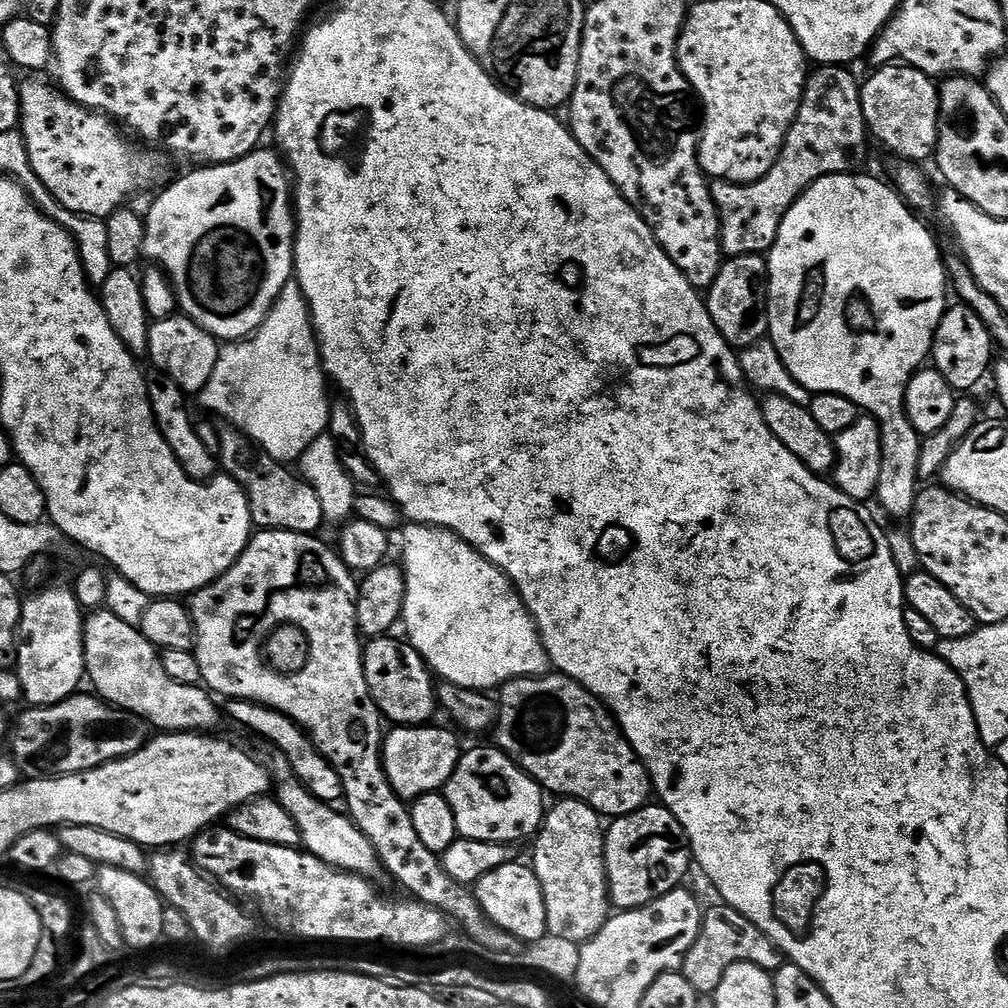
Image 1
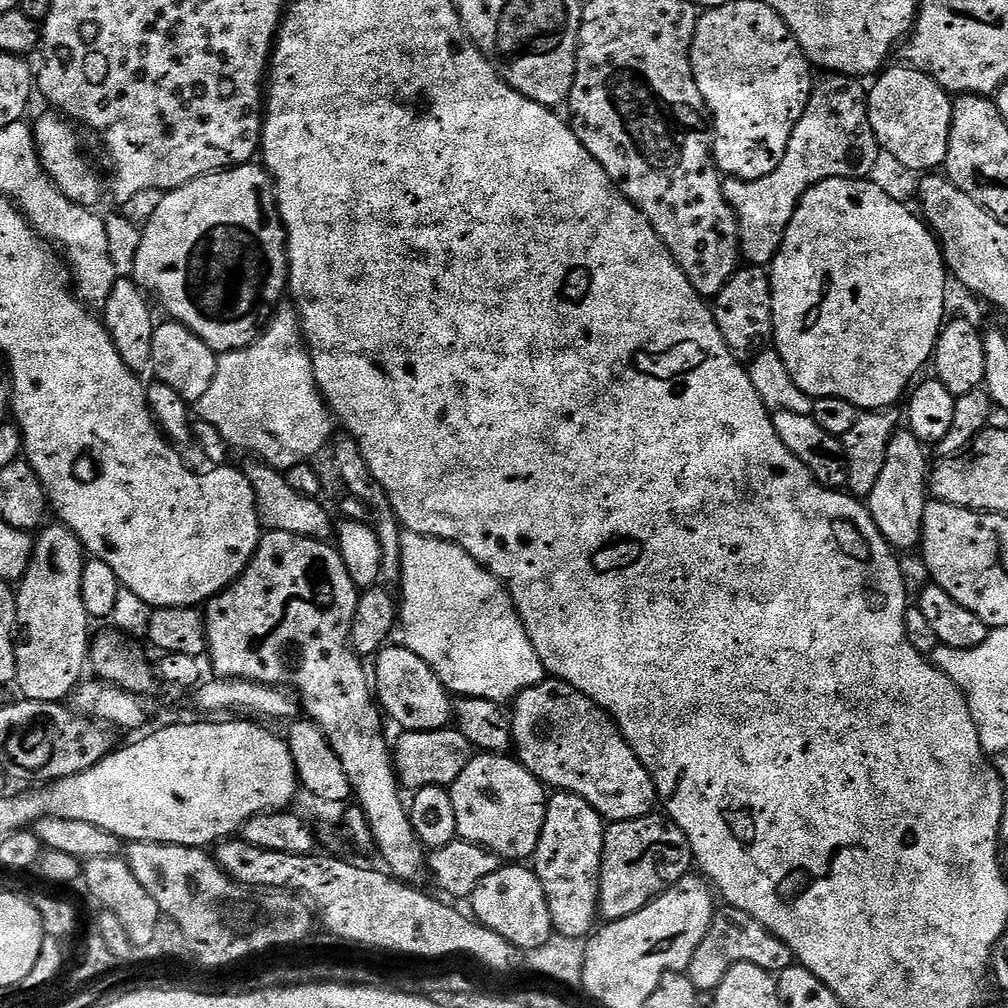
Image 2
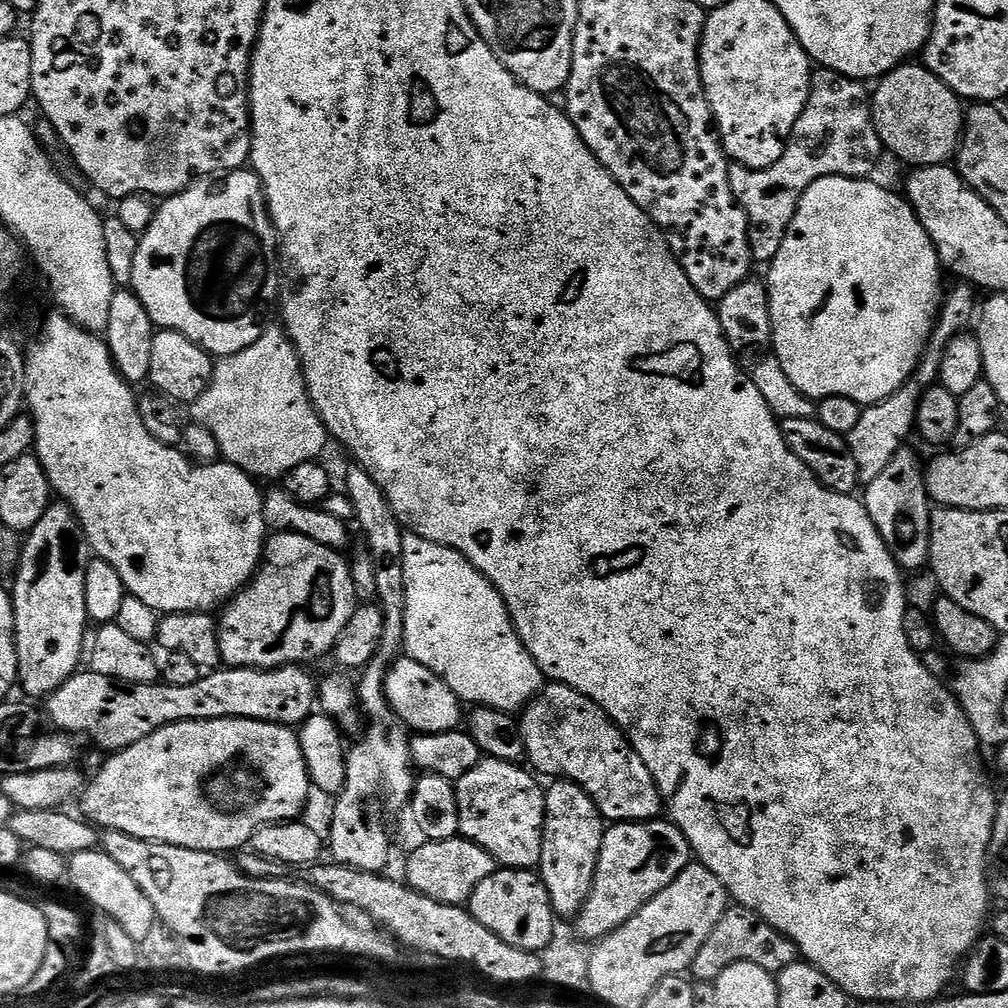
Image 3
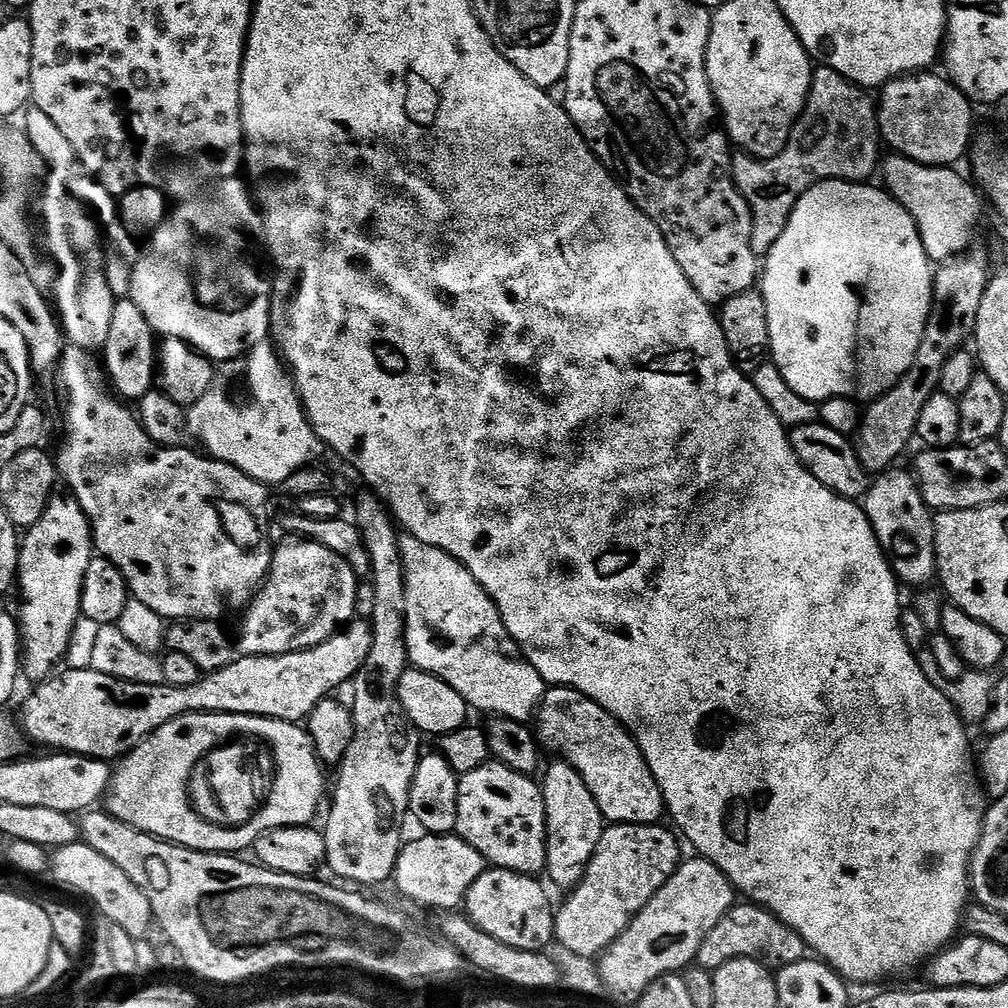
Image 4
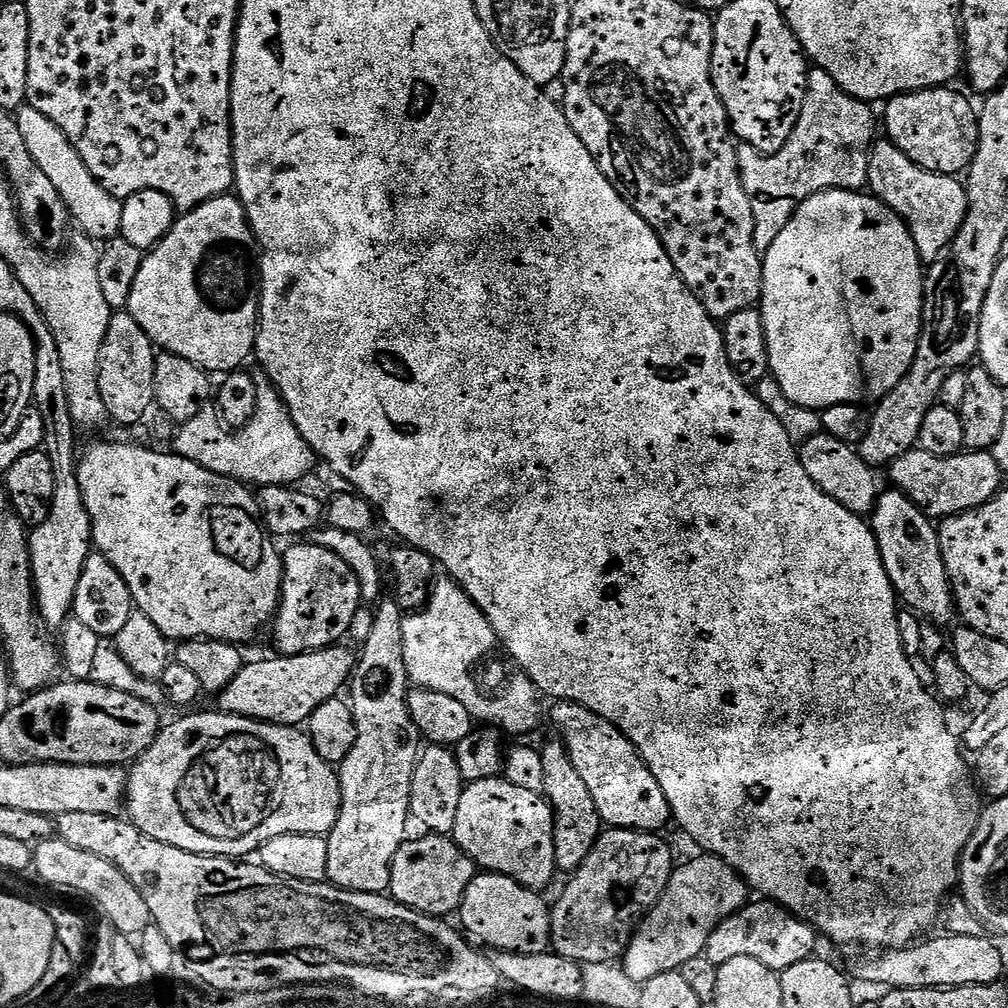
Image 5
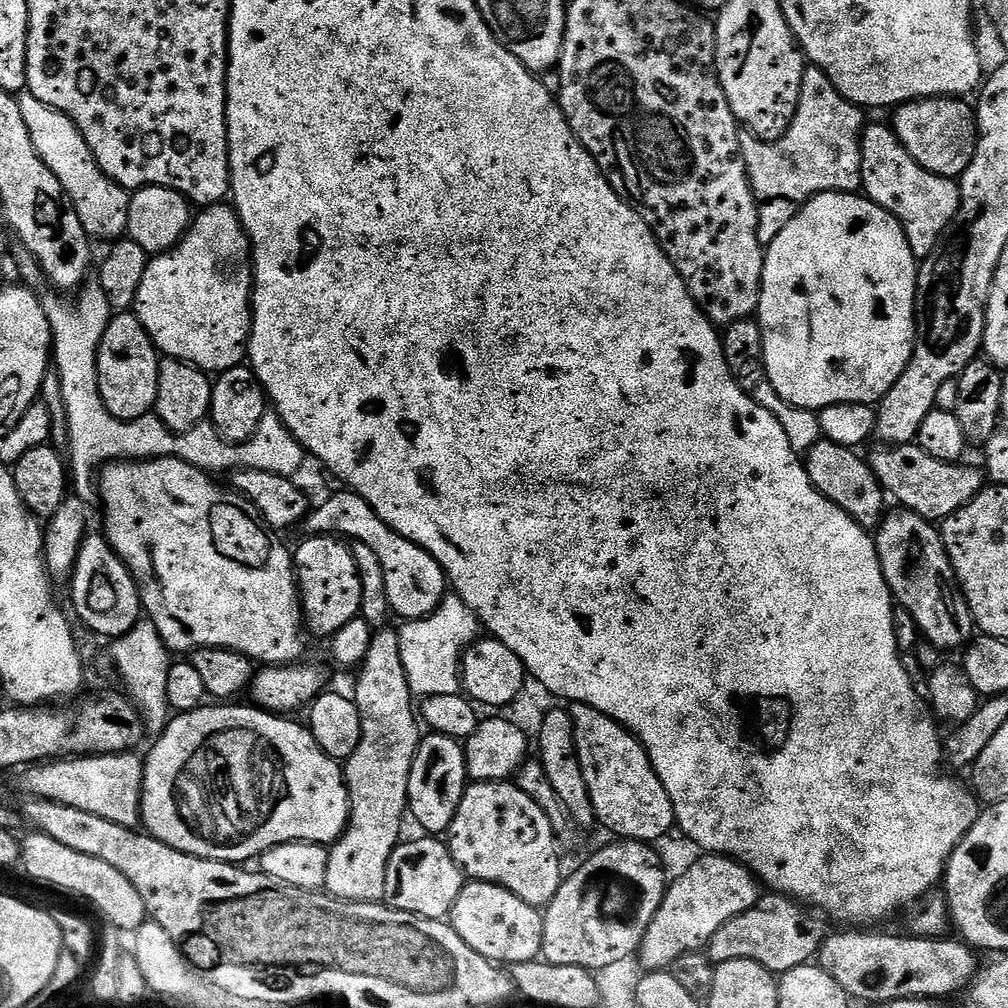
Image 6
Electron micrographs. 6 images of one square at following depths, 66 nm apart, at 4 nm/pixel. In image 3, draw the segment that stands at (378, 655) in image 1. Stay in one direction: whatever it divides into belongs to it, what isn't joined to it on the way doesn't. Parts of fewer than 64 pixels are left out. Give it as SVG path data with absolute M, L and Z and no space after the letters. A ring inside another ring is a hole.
M407 654L392 661L392 667L386 674L384 693L400 721L407 724L413 733L454 732L461 727L462 702L456 697L454 690L450 690L450 686L446 686L446 682L438 678L438 674Z

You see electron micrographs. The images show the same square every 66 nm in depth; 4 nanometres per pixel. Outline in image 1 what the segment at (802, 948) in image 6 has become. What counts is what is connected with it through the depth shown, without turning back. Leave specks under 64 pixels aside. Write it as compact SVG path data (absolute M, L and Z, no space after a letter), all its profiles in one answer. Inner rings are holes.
M717 903L717 908L707 909L706 915L700 922L700 933L698 938L694 938L694 946L690 946L690 950L684 959L684 977L686 982L690 982L690 986L694 986L697 994L715 993L717 986L722 982L722 978L726 974L726 970L730 970L730 966L735 964L753 964L768 973L774 973L786 963L786 957L783 952L774 946L774 942L770 939L763 941L764 948L760 948L756 952L756 956L750 949L744 948L741 952L736 952L736 923L741 919L738 910L728 907L727 904ZM716 964L716 972L708 972L708 968L714 967Z

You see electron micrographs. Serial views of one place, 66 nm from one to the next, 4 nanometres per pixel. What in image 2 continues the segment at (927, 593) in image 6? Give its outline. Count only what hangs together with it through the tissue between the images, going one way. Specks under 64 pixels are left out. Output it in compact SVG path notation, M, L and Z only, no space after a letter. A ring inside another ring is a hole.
M897 430L890 438L890 446L886 446L882 474L878 474L874 490L866 497L866 507L884 541L896 550L912 550L920 542L922 514L930 499L930 463L924 451L925 445L910 430Z

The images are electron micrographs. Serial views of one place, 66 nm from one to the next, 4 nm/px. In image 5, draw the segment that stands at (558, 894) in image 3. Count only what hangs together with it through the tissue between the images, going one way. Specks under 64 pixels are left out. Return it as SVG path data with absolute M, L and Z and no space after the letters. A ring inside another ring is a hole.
M556 738L542 748L542 770L546 773L543 795L552 805L552 815L556 817L554 826L554 858L556 867L561 873L571 874L586 862L590 850L594 850L597 838L602 831L602 821L598 814L598 806L590 794L590 786L582 774L578 774L578 766L574 766L572 754L563 739Z

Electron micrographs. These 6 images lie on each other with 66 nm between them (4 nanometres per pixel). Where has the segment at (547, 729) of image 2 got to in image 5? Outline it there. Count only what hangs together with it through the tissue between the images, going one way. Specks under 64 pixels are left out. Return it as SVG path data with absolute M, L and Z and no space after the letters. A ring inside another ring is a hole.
M562 700L553 705L550 716L552 712L552 720L562 732L574 766L578 766L578 774L582 774L586 786L590 786L601 821L608 828L629 828L635 832L659 833L664 830L660 828L670 824L672 807L666 802L666 794L662 794L662 786L658 786L658 778L654 778L650 766L640 757L632 739L609 720L574 700Z

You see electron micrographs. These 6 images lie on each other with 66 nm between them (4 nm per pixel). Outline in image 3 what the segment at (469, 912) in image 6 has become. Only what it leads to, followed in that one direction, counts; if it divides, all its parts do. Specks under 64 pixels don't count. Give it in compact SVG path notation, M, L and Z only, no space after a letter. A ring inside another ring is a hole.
M501 867L474 890L466 905L469 912L486 930L494 930L502 942L518 946L518 950L540 954L558 936L558 917L552 909L550 894L535 871L526 868Z

